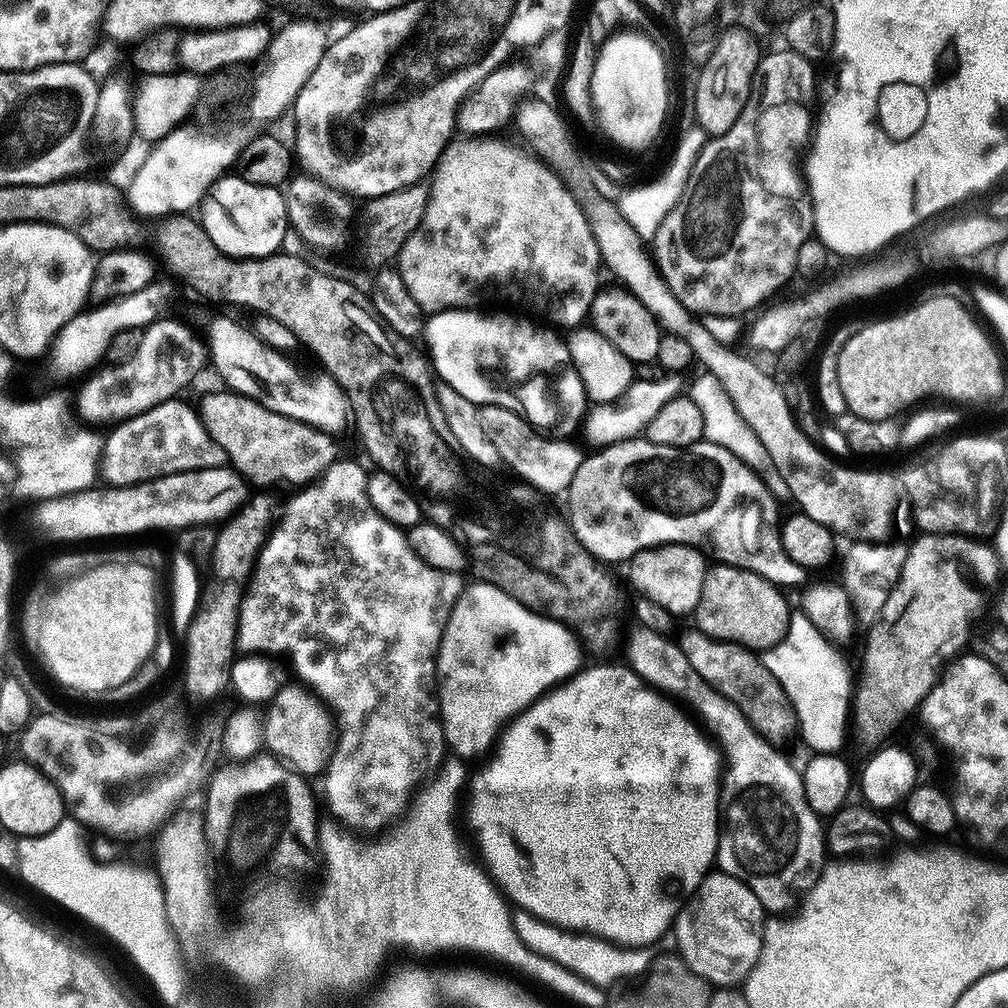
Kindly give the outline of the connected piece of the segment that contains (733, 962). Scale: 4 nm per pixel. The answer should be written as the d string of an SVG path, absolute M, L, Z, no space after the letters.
M719 870L709 871L695 892L684 902L674 921L676 932L676 948L681 960L694 970L702 979L712 986L740 986L750 974L754 962L758 962L758 954L762 950L762 934L766 913L762 902L754 898L754 890L746 886L743 880Z

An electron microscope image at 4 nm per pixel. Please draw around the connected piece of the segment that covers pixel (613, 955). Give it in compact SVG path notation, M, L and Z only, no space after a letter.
M523 910L517 911L513 915L512 927L527 948L566 966L566 970L578 974L582 979L597 986L607 986L606 984L612 983L615 985L617 982L627 981L632 967L636 964L637 953L631 948L613 944L612 941L602 940L598 936L558 928Z

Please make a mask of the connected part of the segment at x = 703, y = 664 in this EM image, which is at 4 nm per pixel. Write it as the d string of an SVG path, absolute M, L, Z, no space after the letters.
M689 626L681 636L678 643L682 654L686 654L686 662L698 670L698 674L712 689L722 695L742 714L752 727L769 742L781 742L788 735L797 731L796 712L792 708L790 698L782 690L782 686L764 665L763 659L753 649L744 648L734 642L715 640L700 631L695 626Z

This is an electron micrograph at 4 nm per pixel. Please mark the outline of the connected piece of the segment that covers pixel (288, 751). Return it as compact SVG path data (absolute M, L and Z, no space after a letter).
M281 686L263 709L263 747L277 760L284 761L293 772L312 778L315 772L318 774L325 769L327 758L329 761L334 746L334 720L311 691L299 687Z

